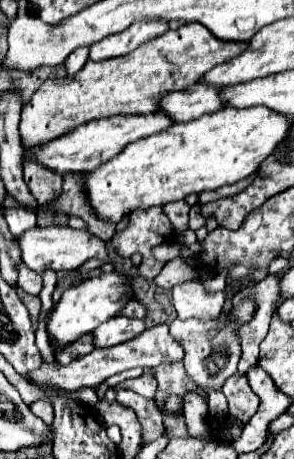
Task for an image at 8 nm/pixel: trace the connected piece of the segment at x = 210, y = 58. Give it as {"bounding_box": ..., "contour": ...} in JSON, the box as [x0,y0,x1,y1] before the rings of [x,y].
{"bounding_box":[19,23,247,149],"contour":[[[187,23],[177,31],[169,29],[165,35],[147,41],[145,45],[123,57],[97,63],[87,61],[87,65],[83,65],[83,69],[75,73],[75,77],[47,79],[45,83],[41,83],[37,93],[33,93],[33,97],[23,105],[19,123],[21,145],[25,149],[43,145],[43,141],[65,135],[77,125],[93,119],[153,113],[161,95],[191,87],[203,73],[207,73],[215,65],[243,53],[245,45],[247,43],[221,41],[213,33],[209,33],[207,27],[199,23]]]}

